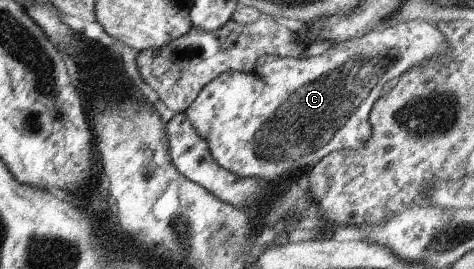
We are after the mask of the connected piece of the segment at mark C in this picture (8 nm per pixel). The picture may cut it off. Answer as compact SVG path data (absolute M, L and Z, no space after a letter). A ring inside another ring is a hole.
M423 19L395 21L383 29L375 29L365 33L363 36L349 39L343 43L337 43L314 57L275 58L275 60L266 60L263 64L256 66L256 69L254 66L251 66L251 68L244 69L243 71L222 72L201 88L199 94L197 94L193 102L183 112L194 126L194 131L197 131L197 134L207 141L210 158L225 170L232 172L238 177L263 177L268 178L269 181L293 177L300 173L302 169L317 164L317 161L327 156L330 152L360 147L368 139L370 131L368 114L372 104L379 97L381 85L392 78L398 78L403 71L424 63L425 59L434 59L437 53L442 53L443 49L444 38L441 36L439 30L429 21Z

